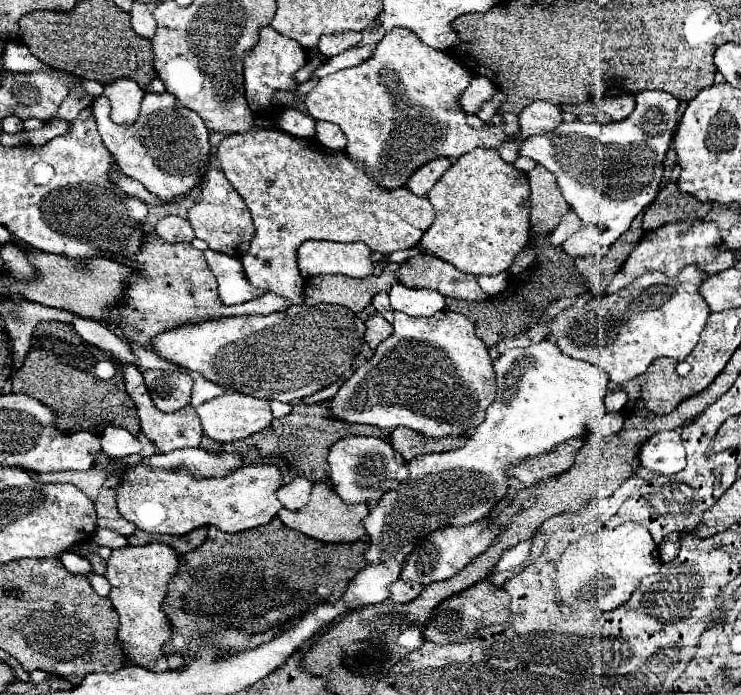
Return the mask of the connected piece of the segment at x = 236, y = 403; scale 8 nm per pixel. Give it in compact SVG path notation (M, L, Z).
M224 391L224 395L214 397L206 403L202 403L200 407L196 407L196 413L200 417L204 435L208 435L210 439L214 439L218 443L232 443L236 439L250 437L250 435L266 429L274 419L272 411L270 411L270 403L266 399L256 399L256 397L238 393L238 391Z

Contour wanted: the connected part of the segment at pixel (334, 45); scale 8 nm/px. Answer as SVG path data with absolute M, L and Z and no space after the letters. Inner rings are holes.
M344 31L344 33L334 33L334 35L322 35L318 41L318 51L322 55L338 55L350 47L354 47L362 39L360 33Z

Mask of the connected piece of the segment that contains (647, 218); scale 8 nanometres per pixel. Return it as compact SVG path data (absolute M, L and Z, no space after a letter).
M668 183L660 189L658 199L648 207L644 215L644 231L654 231L666 223L688 221L688 219L704 219L712 209L710 203L694 201L694 197L686 197L678 191L676 183Z

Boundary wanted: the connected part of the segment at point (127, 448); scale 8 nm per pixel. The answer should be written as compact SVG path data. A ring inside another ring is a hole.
M108 427L102 435L102 451L112 459L140 453L140 449L142 449L140 441L122 427Z

